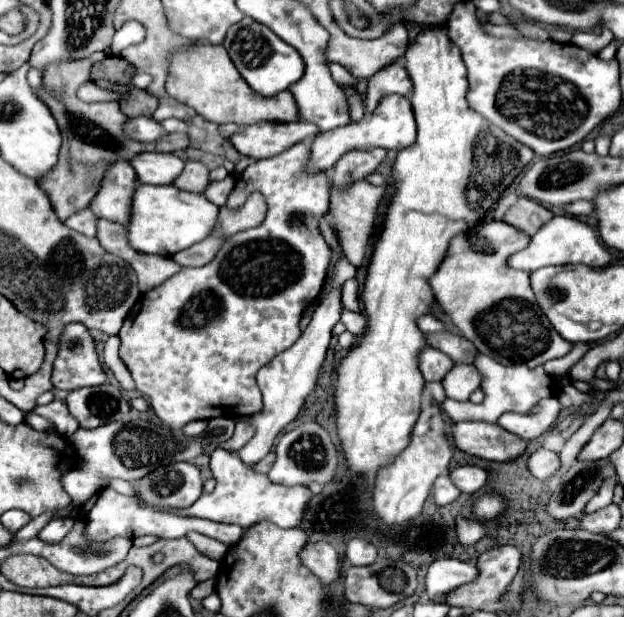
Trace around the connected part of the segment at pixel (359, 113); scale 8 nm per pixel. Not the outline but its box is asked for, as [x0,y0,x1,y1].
[341,86,365,120]

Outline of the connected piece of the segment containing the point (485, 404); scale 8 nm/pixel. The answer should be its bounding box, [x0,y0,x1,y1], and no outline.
[439,354,555,422]

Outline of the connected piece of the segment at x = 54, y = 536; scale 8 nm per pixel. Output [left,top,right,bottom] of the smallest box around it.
[39,518,75,542]

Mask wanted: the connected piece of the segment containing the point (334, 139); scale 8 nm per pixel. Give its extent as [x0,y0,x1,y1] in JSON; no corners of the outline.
[305,96,417,174]

